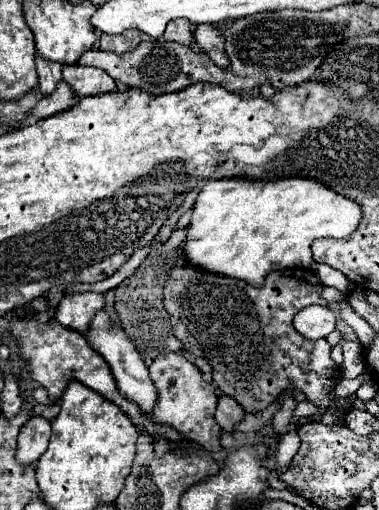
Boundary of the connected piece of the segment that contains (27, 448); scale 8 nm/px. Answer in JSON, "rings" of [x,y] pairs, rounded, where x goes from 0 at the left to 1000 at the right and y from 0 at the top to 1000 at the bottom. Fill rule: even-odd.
{"rings":[[[84,816],[74,831],[53,843],[47,855],[47,886],[42,898],[53,910],[84,910],[95,906],[127,878],[132,863],[132,824],[116,816]]]}

